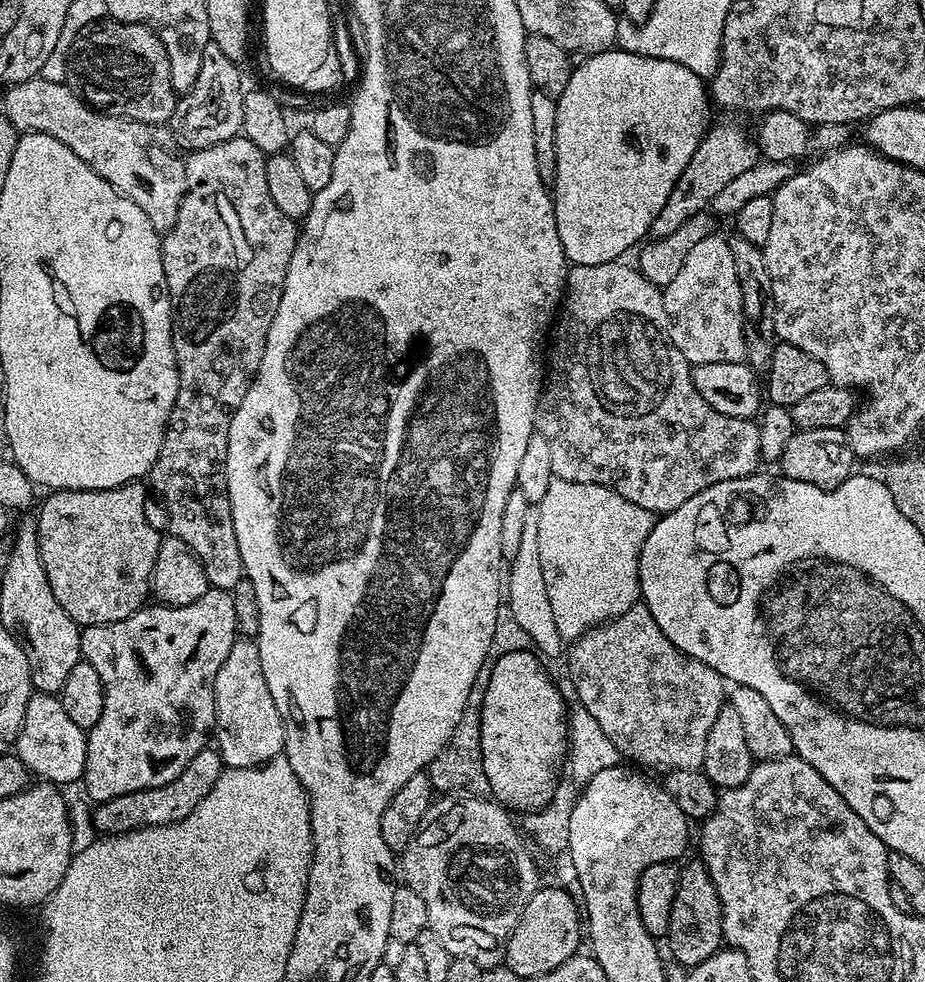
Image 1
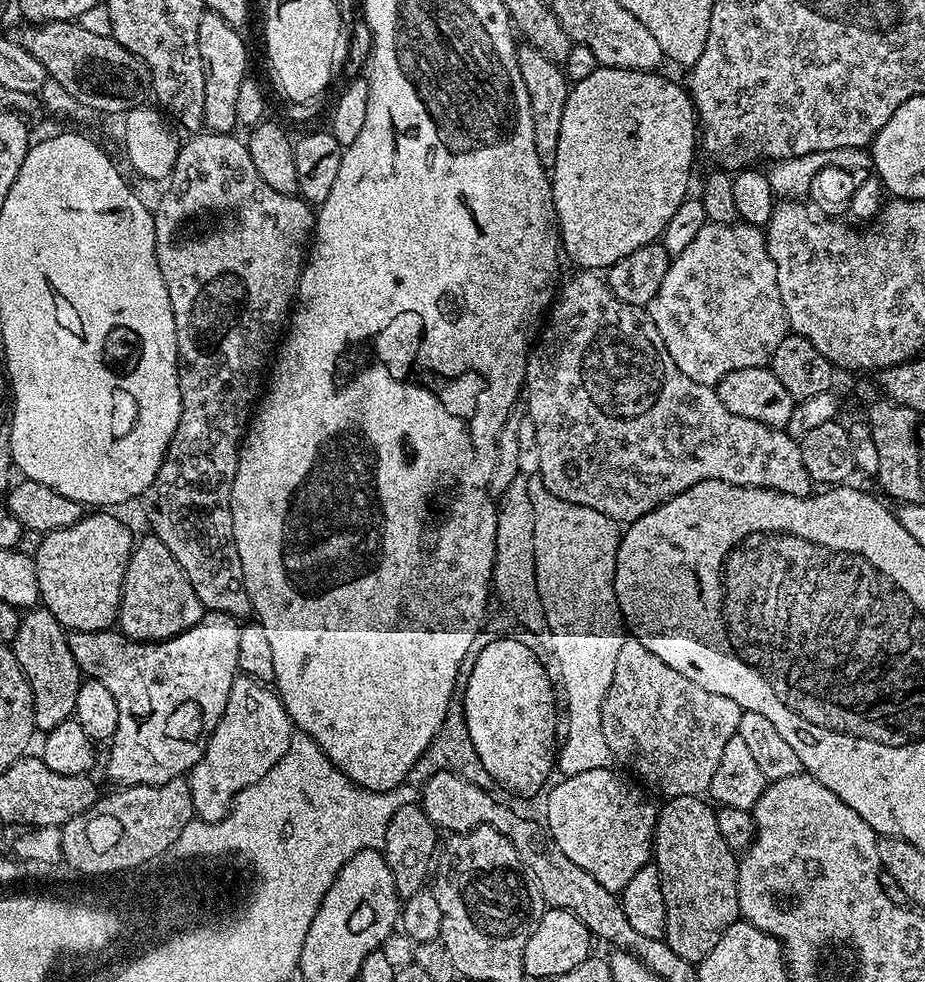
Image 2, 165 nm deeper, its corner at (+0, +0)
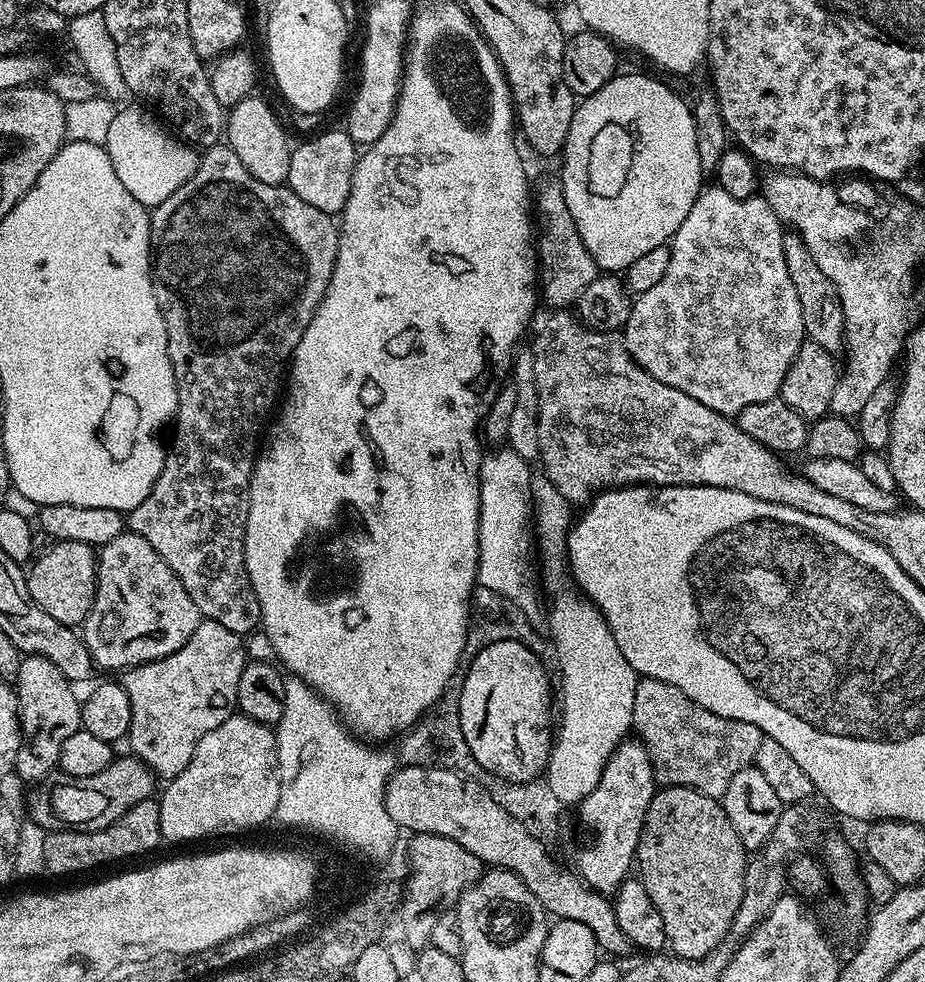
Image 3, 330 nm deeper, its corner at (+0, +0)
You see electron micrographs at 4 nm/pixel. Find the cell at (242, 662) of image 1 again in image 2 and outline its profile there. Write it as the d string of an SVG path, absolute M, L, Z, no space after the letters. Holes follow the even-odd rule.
M243 674L237 675L236 681L230 686L230 698L226 698L226 710L222 710L222 718L218 726L214 726L202 758L192 767L187 777L193 813L208 824L224 819L228 809L232 807L232 799L246 790L246 786L258 782L258 778L266 778L266 774L270 774L270 766L274 766L274 762L278 762L278 758L286 754L293 731L293 722L273 689L267 683L251 680Z

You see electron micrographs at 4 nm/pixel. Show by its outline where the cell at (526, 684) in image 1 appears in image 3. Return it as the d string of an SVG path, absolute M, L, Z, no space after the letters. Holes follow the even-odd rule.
M513 640L486 646L486 650L482 650L482 654L478 654L478 658L467 665L460 691L462 734L478 766L485 768L492 776L512 784L531 785L547 773L554 739L554 692L548 689L548 679L550 673L544 667L543 660L533 654L529 645Z

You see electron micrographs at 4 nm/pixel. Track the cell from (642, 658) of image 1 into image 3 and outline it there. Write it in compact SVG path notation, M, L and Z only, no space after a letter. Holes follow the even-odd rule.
M649 676L636 682L632 728L650 754L657 785L693 788L717 798L724 797L730 778L734 778L738 770L753 767L758 746L766 739L758 726L722 718L686 698L678 686Z

